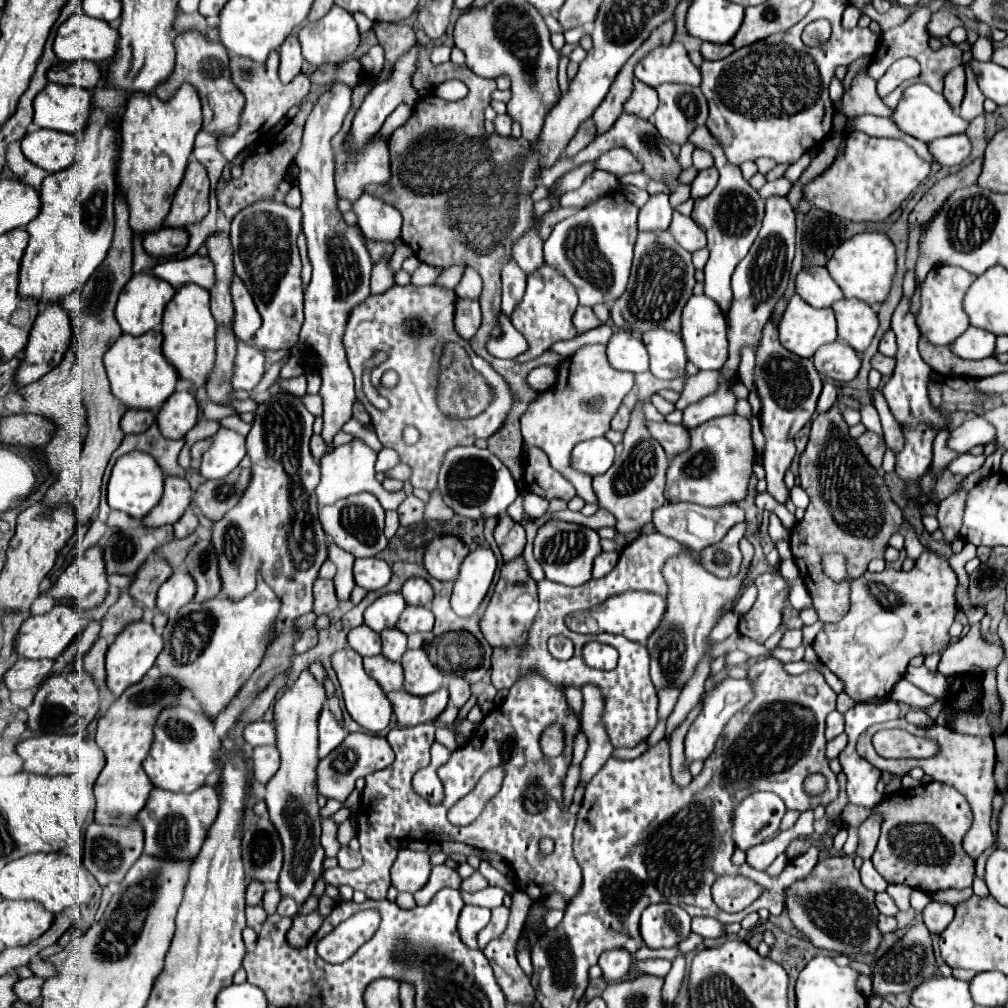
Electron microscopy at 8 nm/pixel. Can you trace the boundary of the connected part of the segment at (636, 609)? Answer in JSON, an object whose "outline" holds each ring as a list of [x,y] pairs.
{"outline":[[[622,592],[622,594],[614,594],[608,600],[604,600],[602,604],[578,612],[578,614],[570,614],[566,616],[566,626],[574,632],[580,634],[620,634],[626,636],[632,642],[640,642],[644,644],[650,636],[650,632],[654,632],[654,628],[658,628],[662,616],[666,612],[666,602],[662,596],[652,594],[652,592]]]}

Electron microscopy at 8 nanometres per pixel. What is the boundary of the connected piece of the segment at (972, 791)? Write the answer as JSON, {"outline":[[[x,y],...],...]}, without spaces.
{"outline":[[[896,718],[891,723],[896,728],[904,728],[909,732],[914,732],[919,736],[926,736],[926,738],[936,738],[940,744],[942,744],[942,750],[940,754],[936,754],[934,758],[926,758],[926,760],[916,760],[916,758],[900,758],[900,760],[886,760],[882,756],[876,754],[874,746],[872,746],[872,736],[876,734],[878,728],[872,727],[870,730],[866,730],[860,740],[858,740],[858,754],[864,756],[866,760],[872,760],[872,764],[878,764],[880,770],[886,770],[886,772],[894,772],[894,774],[900,774],[904,776],[908,770],[912,770],[914,766],[920,766],[924,770],[924,774],[928,774],[934,782],[942,782],[942,784],[948,784],[948,786],[954,786],[970,804],[972,808],[972,814],[974,814],[974,822],[970,826],[970,830],[966,832],[964,840],[962,840],[962,848],[964,852],[972,858],[972,860],[978,860],[978,856],[988,850],[992,844],[994,844],[994,834],[992,834],[992,828],[990,828],[990,816],[992,816],[992,798],[996,794],[996,784],[994,784],[994,766],[996,766],[996,752],[994,752],[994,740],[992,736],[968,736],[968,734],[958,734],[958,732],[952,732],[950,728],[946,726],[940,726],[940,724],[934,724],[934,726],[928,726],[928,728],[920,728],[920,726],[914,726],[910,722],[906,722],[904,718]]]}

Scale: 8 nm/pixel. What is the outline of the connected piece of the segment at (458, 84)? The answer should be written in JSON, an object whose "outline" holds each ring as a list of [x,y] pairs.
{"outline":[[[452,79],[434,89],[434,95],[448,102],[463,99],[468,94],[468,88],[464,82]]]}

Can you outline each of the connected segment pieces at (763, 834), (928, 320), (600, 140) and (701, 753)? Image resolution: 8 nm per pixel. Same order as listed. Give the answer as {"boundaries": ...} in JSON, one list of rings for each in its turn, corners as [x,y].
{"boundaries":[[[[756,792],[734,806],[734,842],[740,850],[748,850],[778,834],[786,806],[772,792]]],[[[938,266],[928,272],[920,288],[920,310],[916,314],[916,324],[920,328],[920,334],[930,344],[948,346],[968,328],[966,314],[962,312],[962,296],[966,294],[966,288],[972,284],[974,278],[974,274],[956,266]]],[[[624,112],[624,114],[614,122],[614,126],[612,126],[608,132],[596,136],[596,138],[594,138],[594,140],[592,140],[592,142],[590,142],[580,154],[576,154],[574,158],[566,158],[566,156],[562,156],[562,158],[558,160],[556,166],[544,170],[544,172],[542,172],[542,178],[540,178],[540,184],[550,186],[550,184],[554,184],[554,180],[558,180],[558,178],[564,176],[566,172],[570,172],[572,168],[576,168],[576,166],[580,166],[580,164],[584,164],[584,162],[596,160],[596,156],[602,156],[604,152],[608,152],[608,150],[612,150],[612,148],[626,148],[626,150],[630,150],[630,152],[636,156],[636,160],[642,164],[644,174],[648,174],[648,176],[654,178],[656,182],[666,184],[670,192],[676,190],[676,186],[678,186],[678,176],[680,176],[682,168],[680,168],[676,156],[672,154],[670,146],[658,136],[658,130],[654,128],[654,124],[652,124],[650,120],[638,118],[638,116],[628,114],[628,112]]],[[[724,678],[722,682],[718,682],[710,692],[706,692],[704,698],[704,708],[700,712],[700,716],[692,722],[688,734],[686,734],[686,764],[690,764],[692,760],[706,760],[706,756],[710,756],[710,752],[714,750],[714,744],[718,742],[718,736],[722,732],[722,728],[726,726],[726,720],[730,720],[730,716],[734,716],[734,712],[738,712],[738,708],[744,708],[748,704],[752,696],[752,688],[750,682],[744,680],[734,680],[734,678]]]]}

